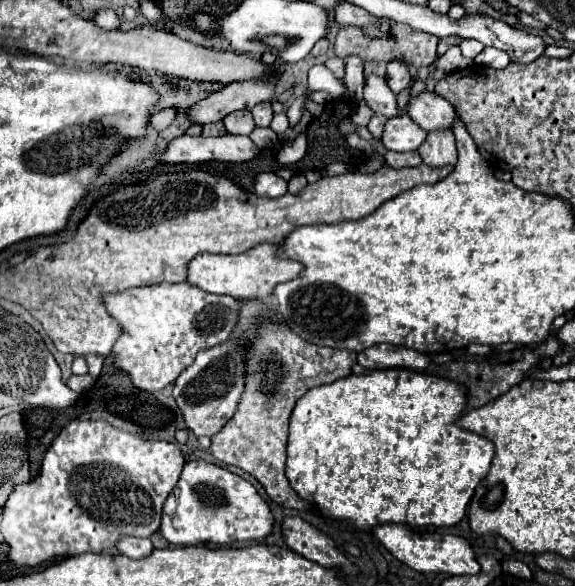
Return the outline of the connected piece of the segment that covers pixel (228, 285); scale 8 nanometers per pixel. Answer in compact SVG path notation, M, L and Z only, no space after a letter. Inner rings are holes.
M260 244L244 254L198 254L188 264L188 280L192 286L202 288L212 294L228 294L238 300L260 298L266 300L272 296L274 288L280 282L296 278L304 270L304 264L280 256L280 246Z

